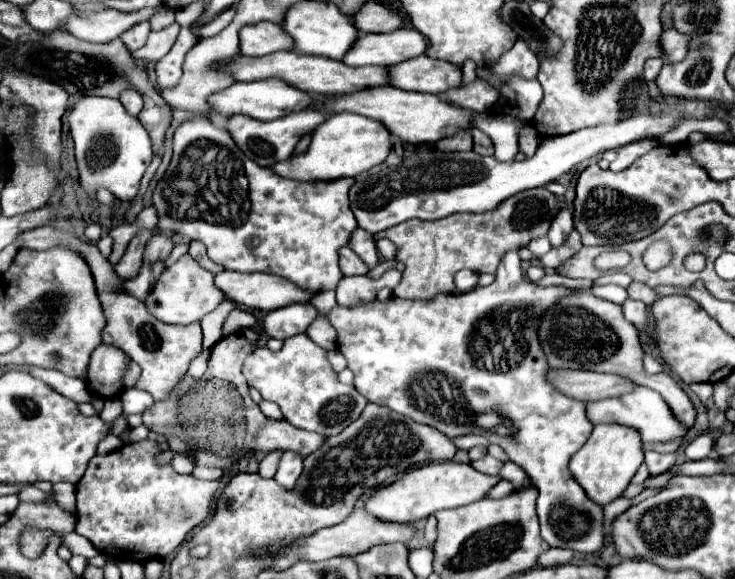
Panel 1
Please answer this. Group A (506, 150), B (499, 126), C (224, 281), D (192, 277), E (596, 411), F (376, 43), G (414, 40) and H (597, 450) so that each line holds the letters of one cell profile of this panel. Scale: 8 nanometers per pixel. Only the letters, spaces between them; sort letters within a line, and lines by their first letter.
A B
C
D
E
F G
H

